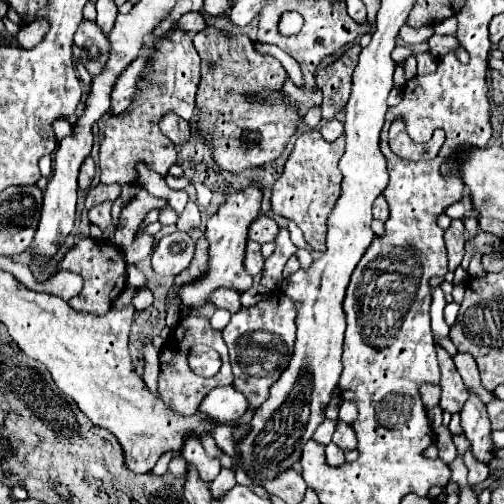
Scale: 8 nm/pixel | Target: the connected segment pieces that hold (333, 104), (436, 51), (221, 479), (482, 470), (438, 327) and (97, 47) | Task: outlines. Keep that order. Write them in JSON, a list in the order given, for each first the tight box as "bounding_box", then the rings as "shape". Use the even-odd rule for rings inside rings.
[{"bounding_box":[319,44,361,121],"shape":[[[353,44],[343,52],[341,58],[337,58],[333,64],[325,66],[319,72],[319,88],[323,92],[322,109],[326,121],[334,118],[337,112],[341,112],[349,100],[351,74],[357,64],[359,52],[361,46]]]},{"bounding_box":[429,34,457,58],"shape":[[[433,34],[429,38],[429,46],[431,46],[431,54],[435,58],[441,58],[441,56],[445,56],[445,52],[451,52],[457,46],[457,38],[455,36],[439,36],[439,34]]]},{"bounding_box":[209,470,235,500],"shape":[[[221,470],[219,476],[209,484],[209,490],[211,490],[211,498],[213,500],[221,500],[221,496],[225,492],[229,492],[235,484],[235,474],[233,470]]]},{"bounding_box":[465,452,489,486],"shape":[[[471,452],[465,454],[465,466],[469,468],[469,484],[471,486],[477,486],[477,484],[487,480],[489,468],[485,468],[485,464],[477,464],[477,460],[473,460]]]},{"bounding_box":[431,288,449,344],"shape":[[[433,288],[433,302],[431,302],[431,330],[433,330],[433,340],[435,344],[441,338],[449,336],[449,326],[443,318],[443,308],[445,308],[445,294],[441,292],[441,288]]]},{"bounding_box":[75,22,109,76],"shape":[[[81,22],[77,32],[75,32],[75,44],[81,50],[79,62],[87,68],[87,72],[91,76],[99,76],[107,64],[109,58],[109,40],[107,36],[101,32],[101,28],[97,28],[95,22]]]}]

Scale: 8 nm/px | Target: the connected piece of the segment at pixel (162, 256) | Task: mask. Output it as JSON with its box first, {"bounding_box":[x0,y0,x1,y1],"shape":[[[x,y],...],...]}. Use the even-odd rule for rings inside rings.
{"bounding_box":[151,232,195,276],"shape":[[[173,232],[173,234],[161,238],[161,244],[155,248],[153,258],[151,258],[153,270],[161,276],[177,276],[189,268],[193,254],[195,254],[195,242],[189,238],[189,234],[187,232]]]}

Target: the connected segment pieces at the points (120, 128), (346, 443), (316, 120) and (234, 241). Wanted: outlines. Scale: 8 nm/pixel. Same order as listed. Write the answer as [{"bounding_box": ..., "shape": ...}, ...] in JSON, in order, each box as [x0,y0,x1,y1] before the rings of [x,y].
[{"bounding_box":[99,28,201,184],"shape":[[[175,28],[169,34],[155,34],[153,44],[151,44],[151,54],[149,54],[149,62],[145,72],[141,74],[141,80],[137,82],[137,88],[141,90],[141,98],[133,98],[133,102],[129,104],[129,108],[121,114],[121,116],[109,116],[105,122],[105,138],[101,142],[99,148],[99,168],[101,168],[101,182],[103,184],[133,184],[137,182],[137,162],[145,162],[153,172],[167,176],[169,168],[177,162],[177,150],[171,144],[171,140],[165,140],[165,136],[159,130],[159,120],[165,114],[177,114],[183,120],[191,120],[193,118],[193,110],[195,110],[195,94],[197,94],[197,86],[199,86],[199,64],[201,58],[197,54],[197,50],[193,48],[191,38],[181,30]]]},{"bounding_box":[333,422,357,450],"shape":[[[337,422],[335,426],[335,434],[333,434],[333,442],[341,448],[341,450],[355,450],[357,446],[357,438],[353,436],[353,428],[349,424]]]},{"bounding_box":[303,108,321,130],"shape":[[[311,108],[311,110],[303,116],[303,124],[305,124],[309,130],[319,128],[319,124],[321,124],[321,108]]]},{"bounding_box":[181,184,263,306],"shape":[[[249,184],[247,188],[231,194],[221,206],[219,210],[209,218],[207,222],[207,230],[205,236],[209,240],[209,272],[207,276],[203,276],[197,282],[191,282],[187,286],[181,288],[181,302],[187,306],[197,306],[197,304],[205,304],[209,292],[221,288],[221,286],[229,286],[229,288],[237,288],[239,292],[249,290],[253,278],[247,274],[243,260],[245,260],[245,248],[247,248],[247,230],[251,226],[251,222],[259,216],[261,210],[261,198],[263,192],[259,188],[259,184]]]}]

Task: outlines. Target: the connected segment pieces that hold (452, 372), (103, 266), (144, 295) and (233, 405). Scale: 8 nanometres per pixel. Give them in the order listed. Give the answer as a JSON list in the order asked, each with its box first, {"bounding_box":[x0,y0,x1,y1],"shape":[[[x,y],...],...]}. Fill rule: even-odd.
[{"bounding_box":[437,346,469,414],"shape":[[[437,346],[437,360],[439,360],[439,368],[441,368],[441,400],[439,406],[453,414],[453,412],[461,412],[463,404],[469,400],[469,392],[451,360],[451,354],[445,352],[441,346]]]},{"bounding_box":[59,238,127,316],"shape":[[[91,238],[79,240],[79,244],[75,248],[71,248],[65,254],[65,258],[59,262],[59,270],[63,268],[63,270],[69,270],[69,272],[77,272],[85,280],[83,292],[69,300],[73,310],[95,312],[95,314],[101,316],[101,314],[109,312],[109,308],[113,306],[117,296],[123,292],[125,278],[127,278],[127,264],[123,260],[123,252],[119,252],[119,250],[117,252],[99,252],[99,246],[105,246],[105,244],[97,244]]]},{"bounding_box":[133,288,153,312],"shape":[[[141,288],[139,294],[133,298],[133,306],[135,306],[137,312],[147,310],[147,308],[151,306],[151,302],[153,302],[153,294],[151,294],[147,288]]]},{"bounding_box":[201,386,249,422],"shape":[[[219,386],[205,396],[201,402],[201,412],[205,412],[209,418],[217,422],[231,422],[239,420],[249,408],[249,400],[245,394],[235,390],[233,386]]]}]

